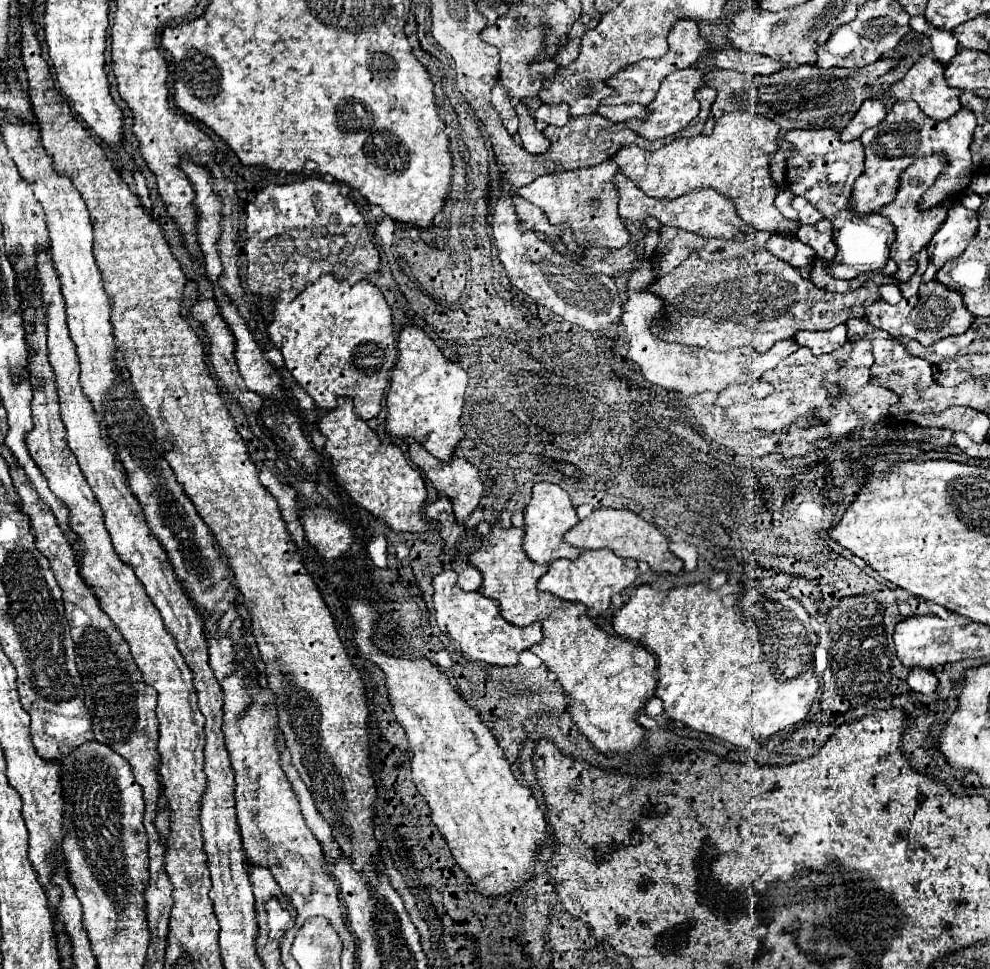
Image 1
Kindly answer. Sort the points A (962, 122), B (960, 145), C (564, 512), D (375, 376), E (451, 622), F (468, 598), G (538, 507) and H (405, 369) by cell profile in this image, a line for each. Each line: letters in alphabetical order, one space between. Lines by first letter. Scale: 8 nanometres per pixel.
A B
C G
D
E F
H

